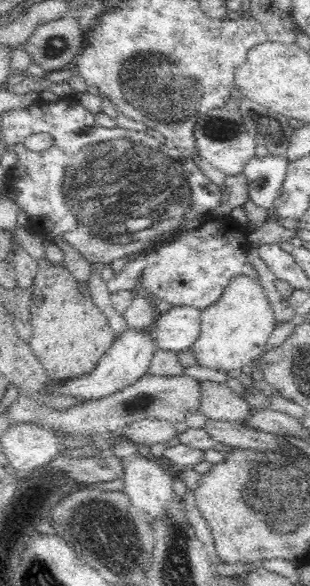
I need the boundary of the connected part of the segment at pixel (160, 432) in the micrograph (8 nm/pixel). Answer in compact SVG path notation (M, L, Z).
M147 418L127 424L123 429L133 442L140 444L158 444L169 441L175 434L173 424L161 418Z

